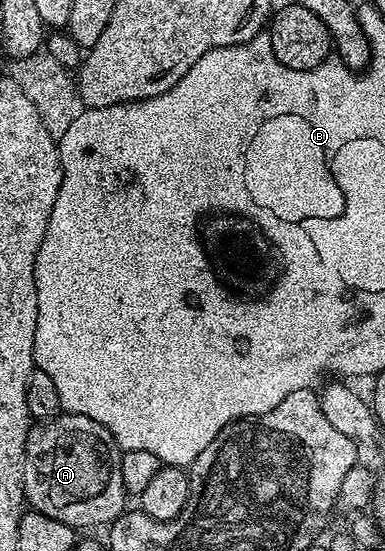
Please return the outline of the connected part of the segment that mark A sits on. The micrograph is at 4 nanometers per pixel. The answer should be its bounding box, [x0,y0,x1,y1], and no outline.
[25,412,126,528]

